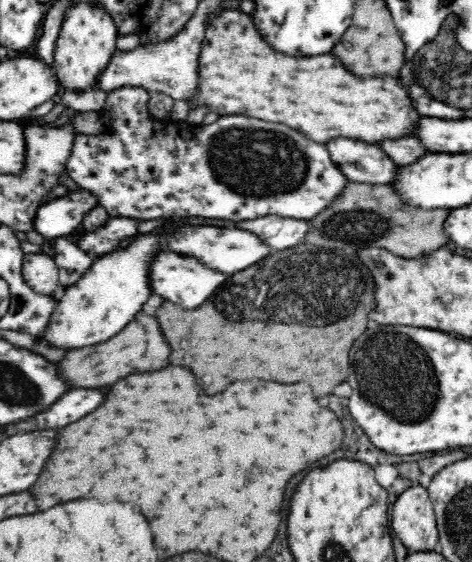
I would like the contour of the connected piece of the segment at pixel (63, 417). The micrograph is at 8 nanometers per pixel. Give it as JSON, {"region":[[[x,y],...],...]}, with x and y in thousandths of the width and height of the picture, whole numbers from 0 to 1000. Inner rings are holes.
{"region":[[[161,692],[136,699],[114,721],[81,735],[72,746],[42,749],[38,760],[51,767],[72,767],[72,763],[97,763],[114,760],[136,760],[144,753],[157,753],[161,746],[199,735],[220,714],[225,714],[229,692]]]}

